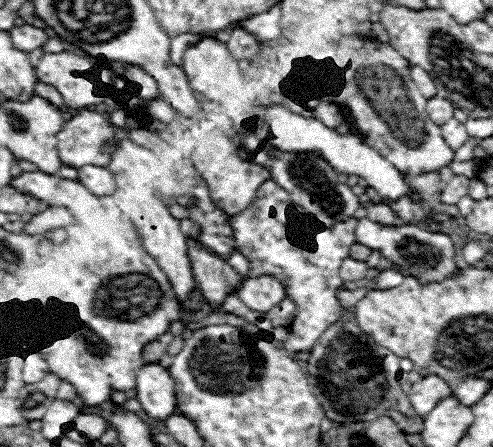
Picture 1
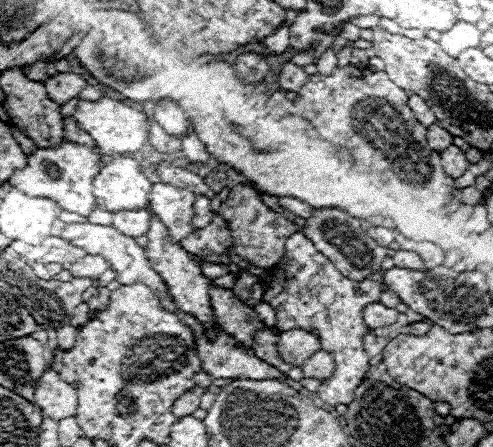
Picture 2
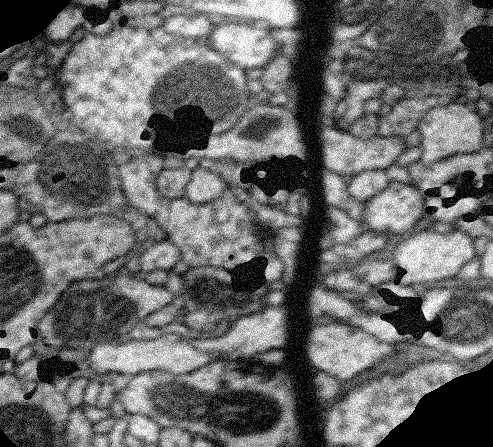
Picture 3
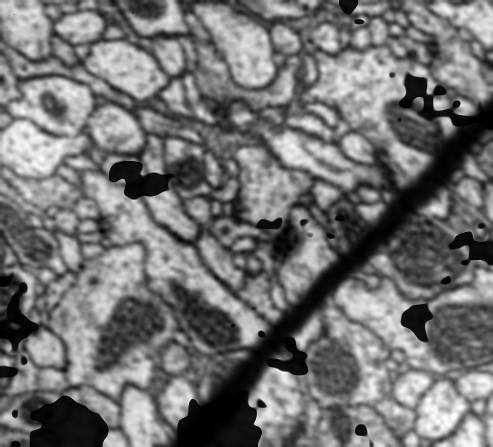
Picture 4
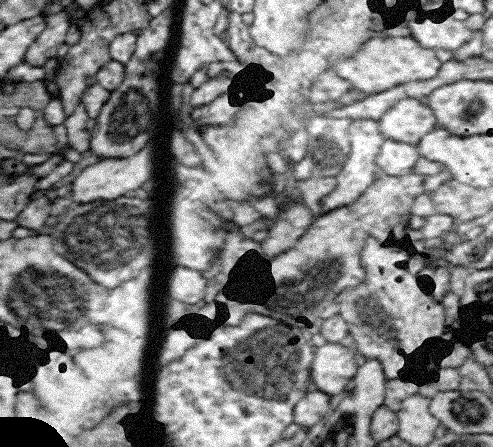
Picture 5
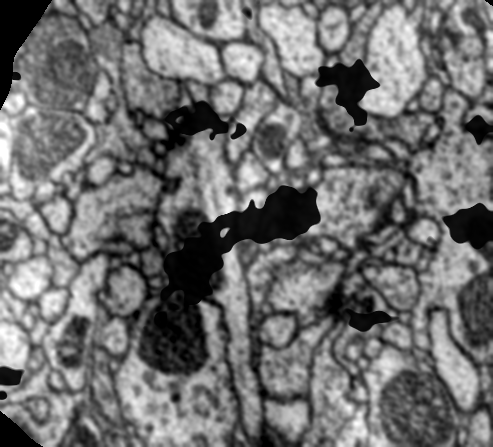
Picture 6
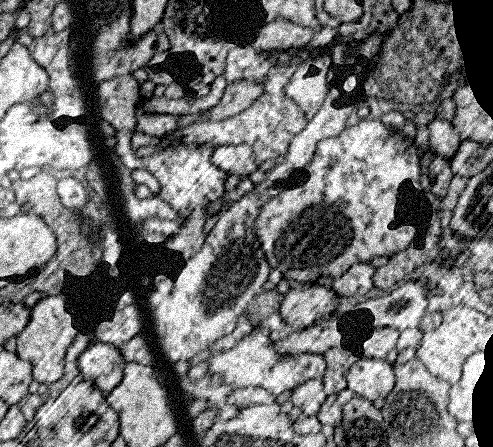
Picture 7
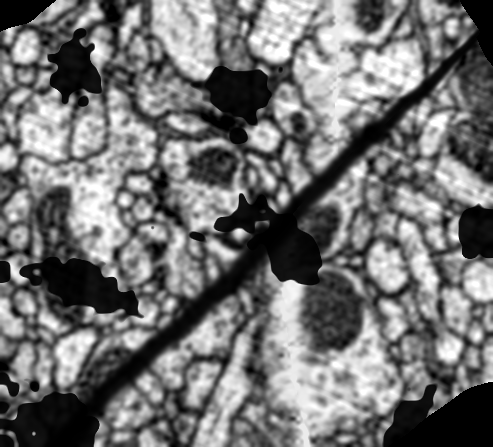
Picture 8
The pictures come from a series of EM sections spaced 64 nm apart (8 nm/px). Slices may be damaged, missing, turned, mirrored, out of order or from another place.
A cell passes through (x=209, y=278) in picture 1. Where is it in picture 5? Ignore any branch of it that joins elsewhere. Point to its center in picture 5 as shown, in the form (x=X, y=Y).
(x=294, y=218)

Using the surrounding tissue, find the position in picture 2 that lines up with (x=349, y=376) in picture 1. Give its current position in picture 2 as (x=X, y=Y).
(x=385, y=424)

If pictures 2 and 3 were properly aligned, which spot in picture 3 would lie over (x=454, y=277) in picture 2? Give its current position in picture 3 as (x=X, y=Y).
(x=109, y=330)

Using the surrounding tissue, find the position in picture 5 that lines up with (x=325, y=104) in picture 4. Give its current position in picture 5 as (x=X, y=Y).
(x=202, y=60)

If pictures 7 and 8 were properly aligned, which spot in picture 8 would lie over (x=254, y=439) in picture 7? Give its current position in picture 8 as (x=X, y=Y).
(x=470, y=160)

